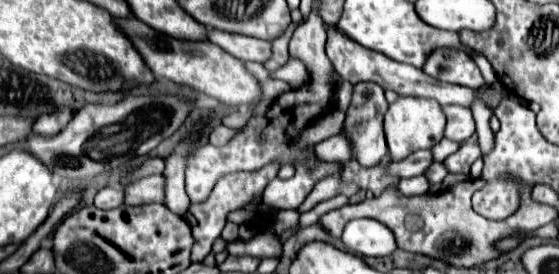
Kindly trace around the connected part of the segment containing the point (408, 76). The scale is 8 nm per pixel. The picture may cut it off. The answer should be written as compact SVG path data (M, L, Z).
M329 28L327 30L327 56L335 68L335 72L351 82L351 84L357 84L357 82L363 82L363 80L371 80L375 84L379 84L381 88L385 90L395 90L399 96L417 96L417 98L433 98L437 100L441 106L445 104L461 104L461 106L471 106L471 102L475 100L477 96L477 90L471 90L471 88L465 88L465 86L457 86L457 84L447 84L447 82L439 82L431 76L427 76L423 70L415 68L415 66L409 66L409 64L401 64L401 62L395 62L391 58L387 58L385 54L381 52L375 52L375 50L369 50L369 48L363 48L361 44L349 40L345 34L341 34L337 28Z

